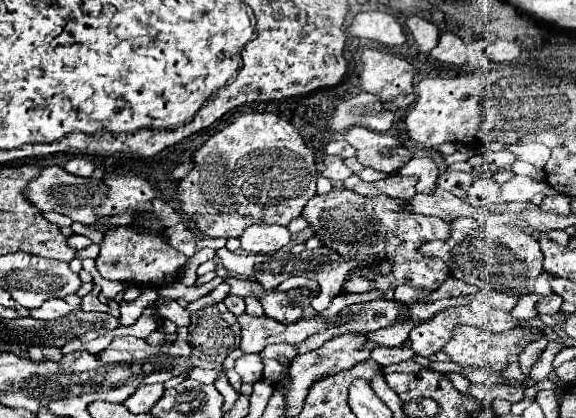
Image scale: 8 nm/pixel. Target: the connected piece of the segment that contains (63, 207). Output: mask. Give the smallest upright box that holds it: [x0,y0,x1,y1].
[27,165,109,225]

